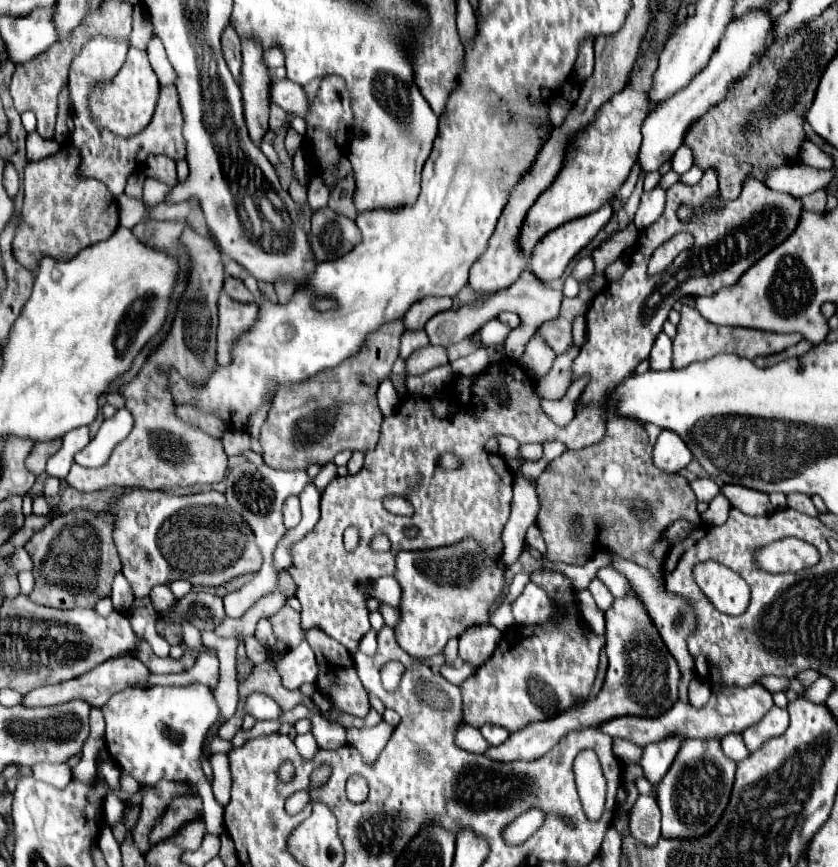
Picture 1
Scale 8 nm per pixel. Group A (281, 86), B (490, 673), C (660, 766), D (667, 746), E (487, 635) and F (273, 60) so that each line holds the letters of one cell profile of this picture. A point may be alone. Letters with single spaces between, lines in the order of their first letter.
A
B
C D
E
F

